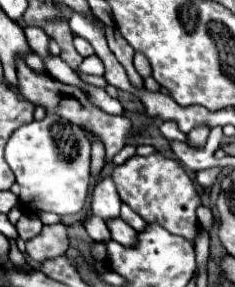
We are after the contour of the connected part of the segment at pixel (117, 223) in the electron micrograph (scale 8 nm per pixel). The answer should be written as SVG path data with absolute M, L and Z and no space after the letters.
M109 219L105 221L107 229L111 231L111 239L121 245L133 245L137 241L137 231L129 227L123 219Z

